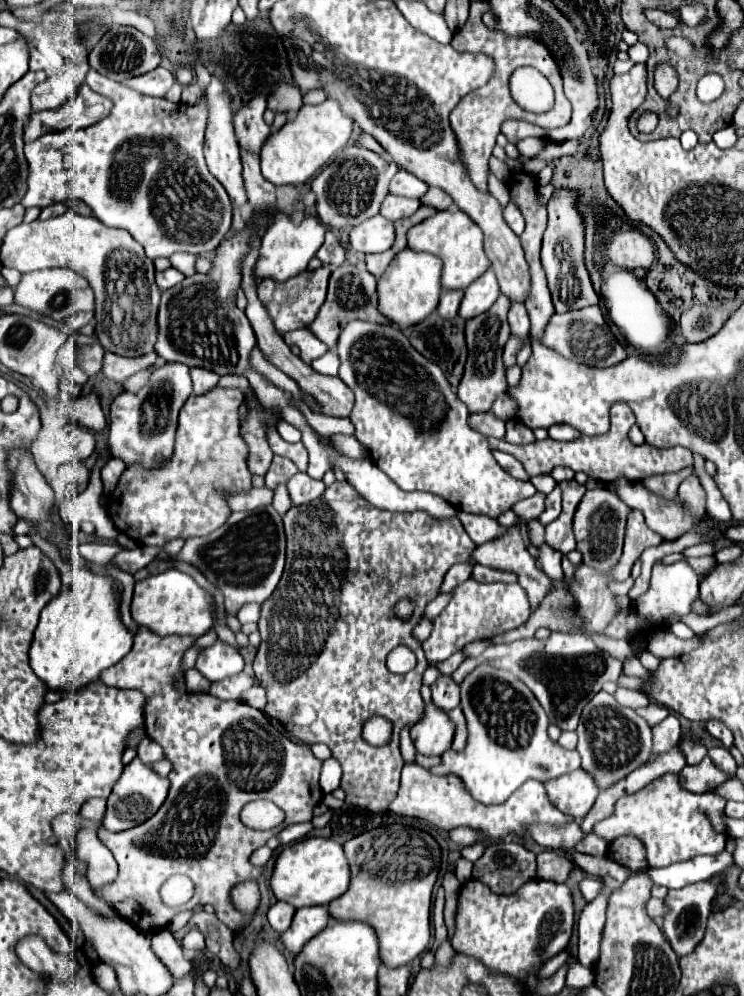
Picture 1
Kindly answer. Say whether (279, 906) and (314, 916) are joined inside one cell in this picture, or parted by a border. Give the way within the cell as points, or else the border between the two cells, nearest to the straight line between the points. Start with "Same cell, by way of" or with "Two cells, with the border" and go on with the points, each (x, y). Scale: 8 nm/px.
Two cells, with the border (280, 934), (285, 933), (290, 928), (297, 908)

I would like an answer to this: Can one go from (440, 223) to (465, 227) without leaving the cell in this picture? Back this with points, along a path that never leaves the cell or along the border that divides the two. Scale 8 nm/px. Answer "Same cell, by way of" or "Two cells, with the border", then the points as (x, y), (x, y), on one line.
Same cell, by way of (444, 217)

